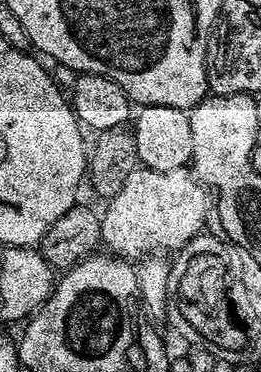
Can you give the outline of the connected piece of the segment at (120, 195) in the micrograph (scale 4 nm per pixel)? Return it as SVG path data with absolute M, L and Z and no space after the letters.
M138 165L130 173L130 177L126 177L122 189L118 189L116 196L107 200L106 207L108 207L108 212L103 212L100 220L100 238L103 246L109 252L119 255L121 259L129 261L139 261L151 256L159 252L159 247L169 253L179 251L194 236L205 230L204 222L210 219L209 192L188 167L155 171Z

